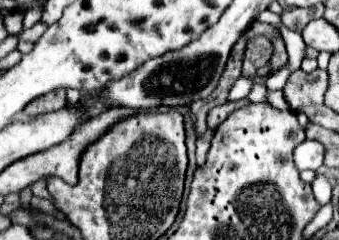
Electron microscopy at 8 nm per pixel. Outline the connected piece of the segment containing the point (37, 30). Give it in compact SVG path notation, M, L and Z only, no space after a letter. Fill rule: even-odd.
M40 21L39 24L35 24L33 28L25 30L25 32L19 36L19 40L31 40L31 42L37 42L39 36L45 32L45 28L47 28L47 26Z

